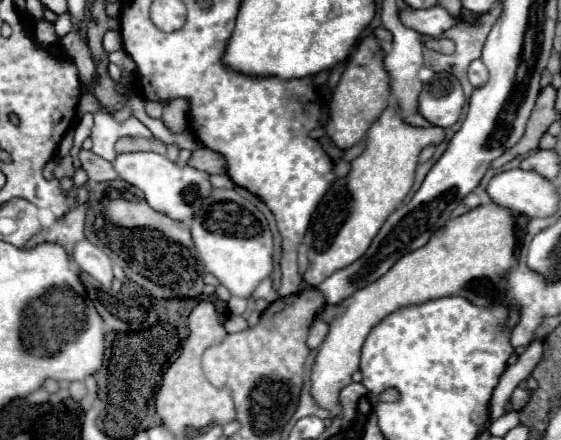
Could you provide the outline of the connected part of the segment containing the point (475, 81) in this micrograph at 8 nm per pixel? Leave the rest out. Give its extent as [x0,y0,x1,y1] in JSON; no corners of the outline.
[468,60,488,88]

